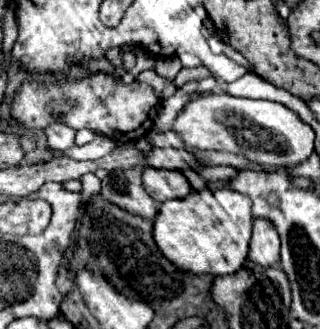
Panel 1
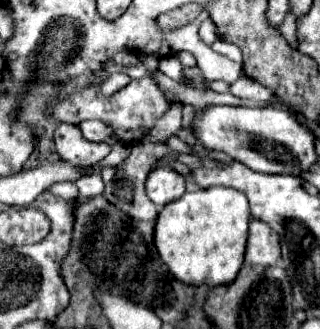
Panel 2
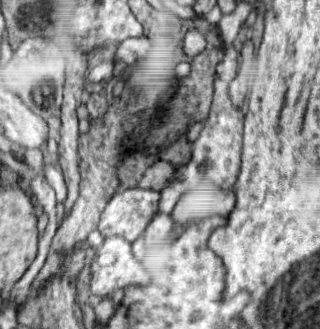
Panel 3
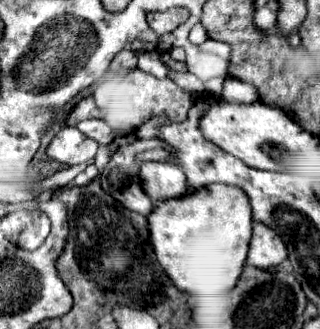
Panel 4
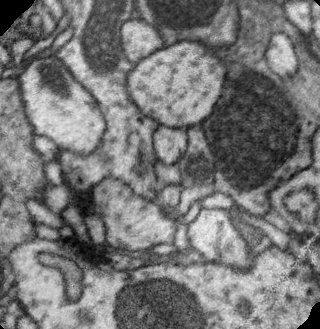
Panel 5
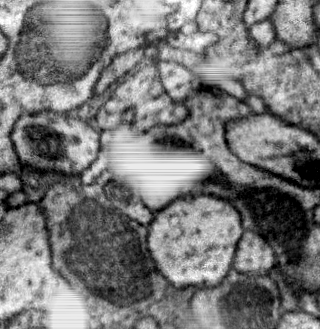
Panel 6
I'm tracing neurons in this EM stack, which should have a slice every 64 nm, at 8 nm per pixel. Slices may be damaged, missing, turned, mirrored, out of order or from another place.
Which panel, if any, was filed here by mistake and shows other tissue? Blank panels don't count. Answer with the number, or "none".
3

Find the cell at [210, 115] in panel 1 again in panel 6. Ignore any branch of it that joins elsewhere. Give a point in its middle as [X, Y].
[291, 152]

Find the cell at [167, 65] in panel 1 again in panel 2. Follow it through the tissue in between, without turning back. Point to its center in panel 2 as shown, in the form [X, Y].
[171, 66]

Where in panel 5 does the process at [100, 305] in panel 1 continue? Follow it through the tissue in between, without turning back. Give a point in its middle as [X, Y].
[281, 58]

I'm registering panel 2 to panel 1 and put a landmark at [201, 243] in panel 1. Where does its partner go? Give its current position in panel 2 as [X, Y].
[198, 247]

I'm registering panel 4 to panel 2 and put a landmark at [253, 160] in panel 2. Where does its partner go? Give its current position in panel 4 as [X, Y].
[251, 158]

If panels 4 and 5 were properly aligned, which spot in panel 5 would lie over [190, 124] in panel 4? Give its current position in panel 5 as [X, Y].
[112, 167]

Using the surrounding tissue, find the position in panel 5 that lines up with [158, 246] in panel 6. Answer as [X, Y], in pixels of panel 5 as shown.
[208, 105]

